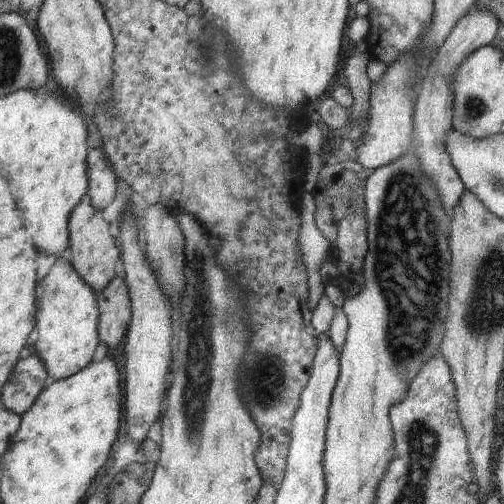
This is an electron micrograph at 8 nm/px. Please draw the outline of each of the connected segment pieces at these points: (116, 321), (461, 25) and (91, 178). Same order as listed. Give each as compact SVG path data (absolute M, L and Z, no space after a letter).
M121 270L96 293L96 300L99 308L99 340L112 350L125 338L132 318L129 288Z
M470 8L468 12L455 24L448 38L440 45L431 60L429 67L419 82L417 101L413 114L413 125L418 136L418 148L414 150L423 171L434 182L438 196L446 208L448 216L453 215L453 208L457 206L460 195L465 186L452 164L450 155L445 149L445 134L453 128L453 84L458 66L479 48L488 46L494 40L498 28L498 21L492 13Z
M90 148L86 159L88 196L90 204L97 210L102 211L108 208L116 196L117 174L113 164L100 149Z

